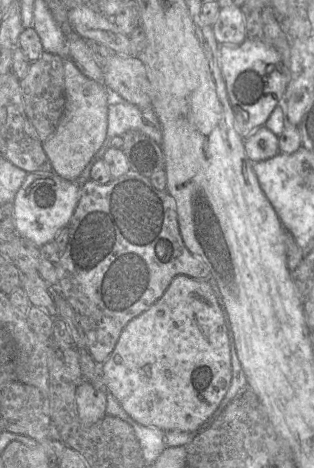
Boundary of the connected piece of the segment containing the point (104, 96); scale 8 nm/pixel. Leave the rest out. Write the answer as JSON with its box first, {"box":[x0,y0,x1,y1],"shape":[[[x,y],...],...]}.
{"box":[43,57,113,181],"shape":[[[68,57],[64,59],[65,109],[55,132],[43,142],[52,170],[75,181],[102,146],[107,133],[108,107],[113,94],[103,84],[86,77]]]}

